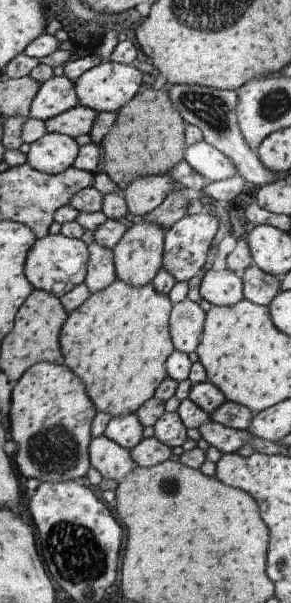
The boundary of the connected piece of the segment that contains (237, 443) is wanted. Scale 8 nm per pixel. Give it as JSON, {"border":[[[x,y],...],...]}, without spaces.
{"border":[[[210,418],[199,428],[202,438],[223,454],[236,453],[244,444],[252,440],[248,429],[234,429],[220,424]]]}

